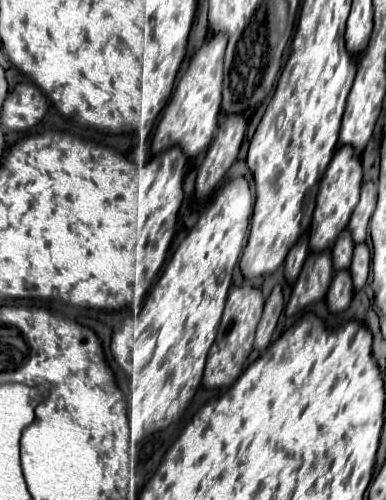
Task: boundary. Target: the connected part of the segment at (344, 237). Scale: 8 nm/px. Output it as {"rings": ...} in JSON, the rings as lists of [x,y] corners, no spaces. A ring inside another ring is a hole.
{"rings":[[[344,229],[332,249],[332,259],[334,259],[334,269],[342,271],[348,269],[352,263],[352,251],[354,251],[354,241],[350,237],[350,231]]]}

